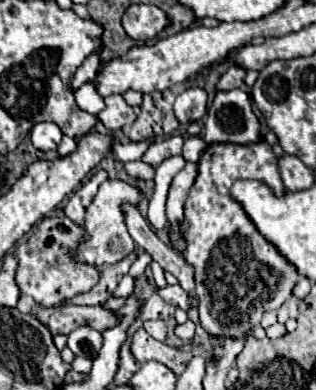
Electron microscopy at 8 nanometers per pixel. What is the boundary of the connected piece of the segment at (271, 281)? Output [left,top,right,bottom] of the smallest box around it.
[180,139,298,339]

